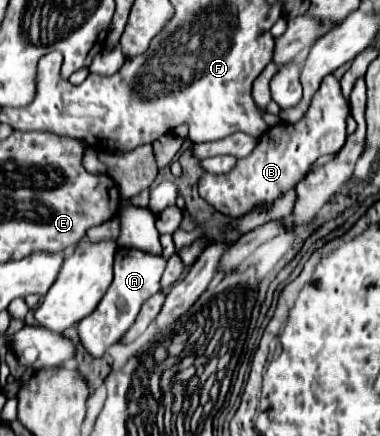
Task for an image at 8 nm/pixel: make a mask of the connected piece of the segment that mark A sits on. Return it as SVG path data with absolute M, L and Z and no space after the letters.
M118 248L114 256L114 282L110 284L108 292L100 300L98 308L78 322L78 334L84 348L94 356L100 358L112 344L120 342L120 338L128 332L134 324L142 304L160 290L160 278L166 268L166 258L148 254L142 250L132 248Z

